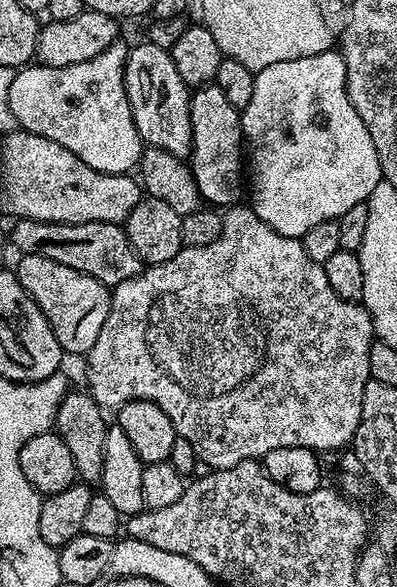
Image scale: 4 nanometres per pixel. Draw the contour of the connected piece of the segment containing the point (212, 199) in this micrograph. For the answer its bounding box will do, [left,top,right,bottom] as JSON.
[190,82,246,210]

